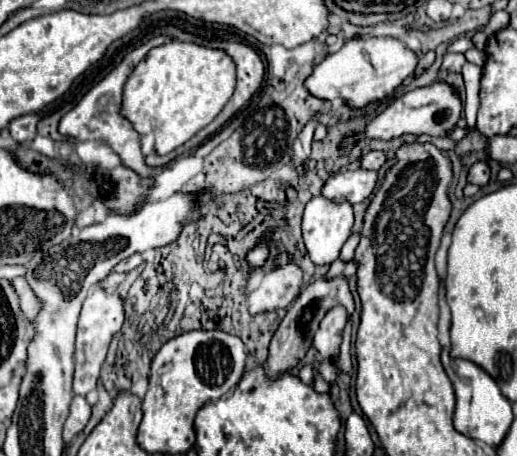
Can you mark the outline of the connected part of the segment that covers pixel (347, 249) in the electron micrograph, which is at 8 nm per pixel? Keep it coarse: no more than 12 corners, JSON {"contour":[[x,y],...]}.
{"contour":[[359,233],[345,241],[341,249],[343,263],[349,263],[353,259],[357,243],[359,243]]}

